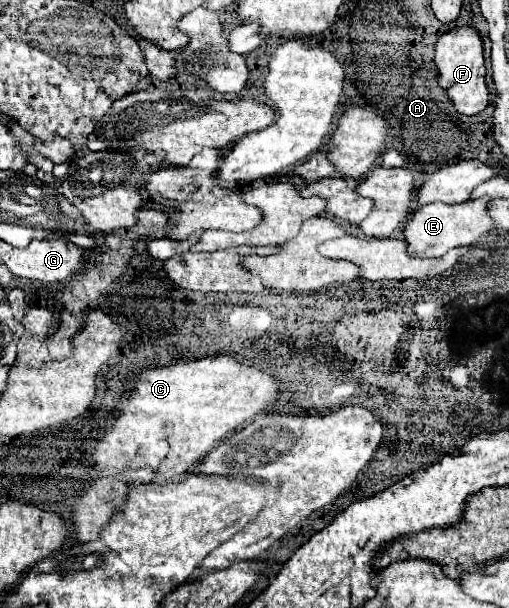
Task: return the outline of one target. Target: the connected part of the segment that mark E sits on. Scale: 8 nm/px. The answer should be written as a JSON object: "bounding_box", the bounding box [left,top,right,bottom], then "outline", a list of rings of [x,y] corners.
{"bounding_box":[403,199,493,257],"outline":[[[469,199],[459,205],[429,203],[413,209],[409,221],[403,227],[403,239],[407,253],[413,257],[441,257],[453,247],[471,245],[493,229],[491,217],[487,215],[487,199]]]}

